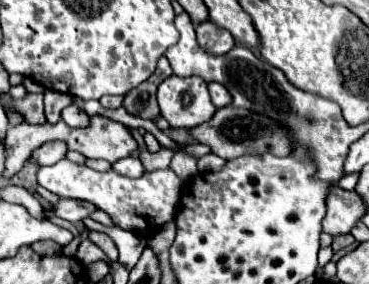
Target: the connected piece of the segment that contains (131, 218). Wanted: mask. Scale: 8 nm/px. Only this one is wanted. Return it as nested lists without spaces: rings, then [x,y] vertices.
[[[66,158],[52,166],[40,168],[38,184],[60,198],[74,198],[94,204],[98,210],[110,216],[114,226],[134,232],[138,236],[148,236],[150,232],[174,218],[176,200],[180,200],[180,188],[184,186],[184,182],[170,168],[146,172],[140,178],[128,178],[112,168],[106,172],[96,172],[88,166],[78,166]]]

